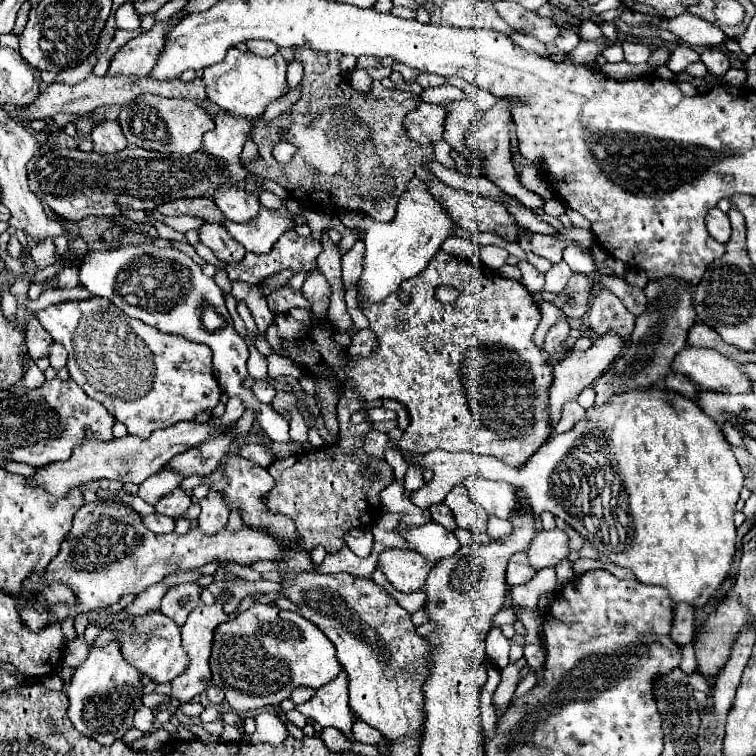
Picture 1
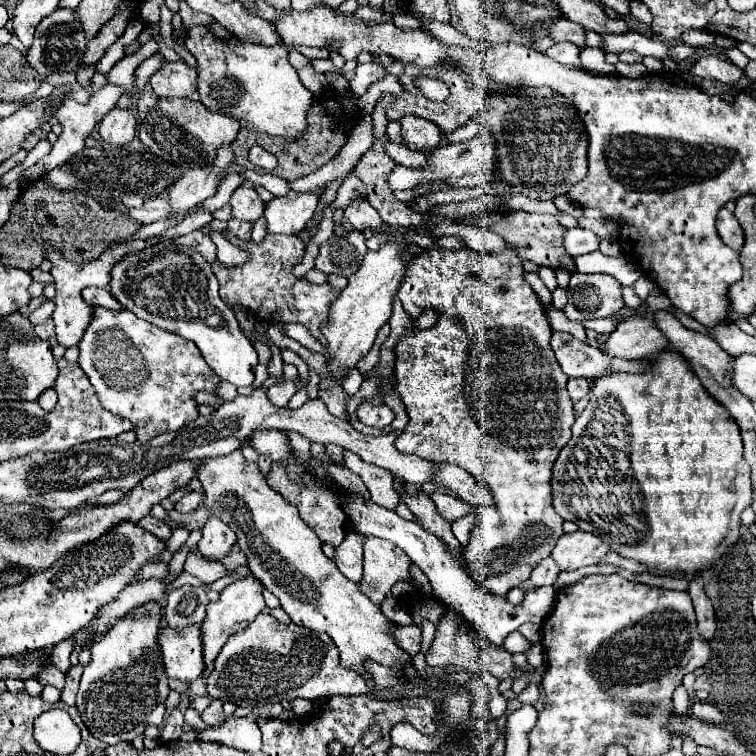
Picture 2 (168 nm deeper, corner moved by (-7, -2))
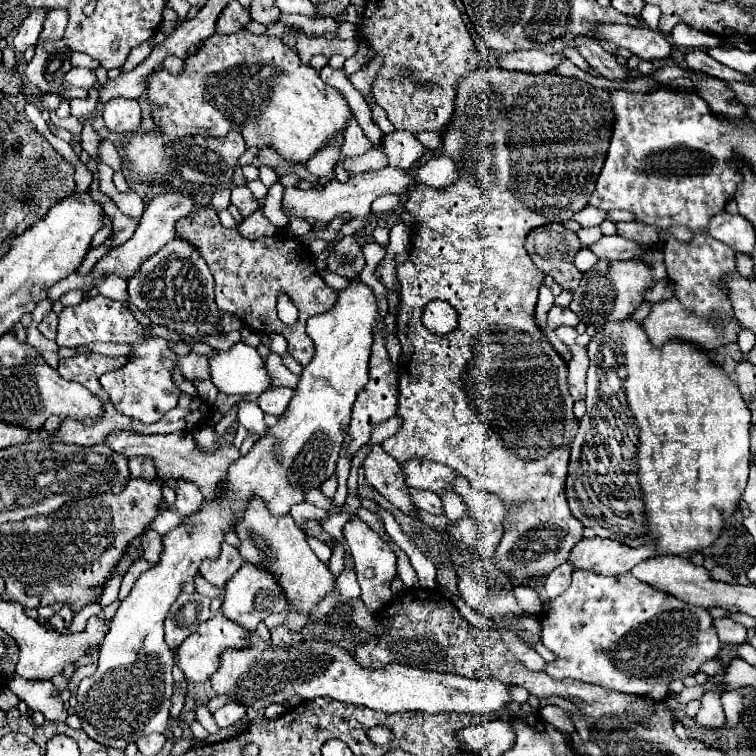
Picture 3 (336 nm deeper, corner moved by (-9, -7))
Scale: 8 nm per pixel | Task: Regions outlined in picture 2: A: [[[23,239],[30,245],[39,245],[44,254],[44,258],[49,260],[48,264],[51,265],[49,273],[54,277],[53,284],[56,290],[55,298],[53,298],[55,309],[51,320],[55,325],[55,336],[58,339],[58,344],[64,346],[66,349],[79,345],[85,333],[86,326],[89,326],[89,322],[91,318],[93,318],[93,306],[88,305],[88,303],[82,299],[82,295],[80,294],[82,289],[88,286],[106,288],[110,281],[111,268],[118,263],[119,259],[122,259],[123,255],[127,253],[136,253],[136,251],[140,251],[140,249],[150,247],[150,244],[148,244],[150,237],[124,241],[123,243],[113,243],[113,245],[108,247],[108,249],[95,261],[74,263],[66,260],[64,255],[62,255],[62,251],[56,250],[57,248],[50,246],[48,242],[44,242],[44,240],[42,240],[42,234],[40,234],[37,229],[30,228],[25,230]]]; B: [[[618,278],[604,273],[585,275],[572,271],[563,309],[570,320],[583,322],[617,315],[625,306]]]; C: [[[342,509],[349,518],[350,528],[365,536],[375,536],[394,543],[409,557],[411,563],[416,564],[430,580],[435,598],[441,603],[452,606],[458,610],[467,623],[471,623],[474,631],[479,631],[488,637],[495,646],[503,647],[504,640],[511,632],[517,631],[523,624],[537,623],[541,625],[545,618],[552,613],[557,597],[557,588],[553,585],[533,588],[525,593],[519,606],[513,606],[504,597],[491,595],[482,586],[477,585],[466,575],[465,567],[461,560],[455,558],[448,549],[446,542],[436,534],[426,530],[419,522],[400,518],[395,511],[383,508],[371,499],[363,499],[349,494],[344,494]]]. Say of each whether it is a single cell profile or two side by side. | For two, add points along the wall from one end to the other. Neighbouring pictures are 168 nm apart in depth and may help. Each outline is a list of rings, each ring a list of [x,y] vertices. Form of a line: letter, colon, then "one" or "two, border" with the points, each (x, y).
A: one
B: one
C: one

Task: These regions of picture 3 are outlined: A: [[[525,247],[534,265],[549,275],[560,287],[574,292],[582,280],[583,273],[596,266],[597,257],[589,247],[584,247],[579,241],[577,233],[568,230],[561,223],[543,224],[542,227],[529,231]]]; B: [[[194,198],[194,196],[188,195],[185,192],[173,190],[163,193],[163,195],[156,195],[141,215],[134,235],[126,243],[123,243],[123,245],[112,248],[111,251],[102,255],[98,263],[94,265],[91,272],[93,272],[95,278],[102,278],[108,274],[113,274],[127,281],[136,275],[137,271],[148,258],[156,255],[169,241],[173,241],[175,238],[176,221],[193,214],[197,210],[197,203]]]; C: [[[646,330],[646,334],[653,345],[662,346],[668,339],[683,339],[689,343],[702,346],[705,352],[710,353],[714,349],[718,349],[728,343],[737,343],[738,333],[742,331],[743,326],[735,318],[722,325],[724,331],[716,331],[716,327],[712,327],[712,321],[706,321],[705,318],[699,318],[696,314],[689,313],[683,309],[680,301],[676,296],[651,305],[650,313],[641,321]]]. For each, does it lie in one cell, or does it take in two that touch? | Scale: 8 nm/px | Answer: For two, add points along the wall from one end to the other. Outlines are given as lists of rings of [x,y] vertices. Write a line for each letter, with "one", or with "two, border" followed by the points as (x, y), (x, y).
A: two, border (583, 246), (573, 257), (575, 266), (582, 274)
B: one
C: one

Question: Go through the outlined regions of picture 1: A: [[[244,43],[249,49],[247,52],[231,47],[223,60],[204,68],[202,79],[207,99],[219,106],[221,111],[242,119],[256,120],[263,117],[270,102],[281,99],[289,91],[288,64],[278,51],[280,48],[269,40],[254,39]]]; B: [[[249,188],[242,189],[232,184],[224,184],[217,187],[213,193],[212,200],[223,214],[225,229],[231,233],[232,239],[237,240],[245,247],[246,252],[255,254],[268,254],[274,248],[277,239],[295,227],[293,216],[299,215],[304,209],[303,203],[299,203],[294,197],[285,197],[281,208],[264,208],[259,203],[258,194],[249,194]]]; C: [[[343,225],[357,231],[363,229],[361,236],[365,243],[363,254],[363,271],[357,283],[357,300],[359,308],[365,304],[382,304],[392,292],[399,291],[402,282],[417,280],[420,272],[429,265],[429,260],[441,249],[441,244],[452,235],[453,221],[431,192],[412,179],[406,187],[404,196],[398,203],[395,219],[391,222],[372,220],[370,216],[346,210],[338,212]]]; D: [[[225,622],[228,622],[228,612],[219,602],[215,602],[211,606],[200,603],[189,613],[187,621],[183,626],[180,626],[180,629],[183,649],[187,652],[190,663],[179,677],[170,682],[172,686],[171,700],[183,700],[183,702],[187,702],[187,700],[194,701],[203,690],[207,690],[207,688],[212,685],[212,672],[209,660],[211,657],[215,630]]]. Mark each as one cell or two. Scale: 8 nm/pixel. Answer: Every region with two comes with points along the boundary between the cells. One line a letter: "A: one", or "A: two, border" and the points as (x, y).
A: two, border (248, 51), (264, 56), (272, 55), (278, 51)
B: two, border (262, 207), (246, 221), (238, 222), (227, 218), (224, 219)
C: one
D: one

